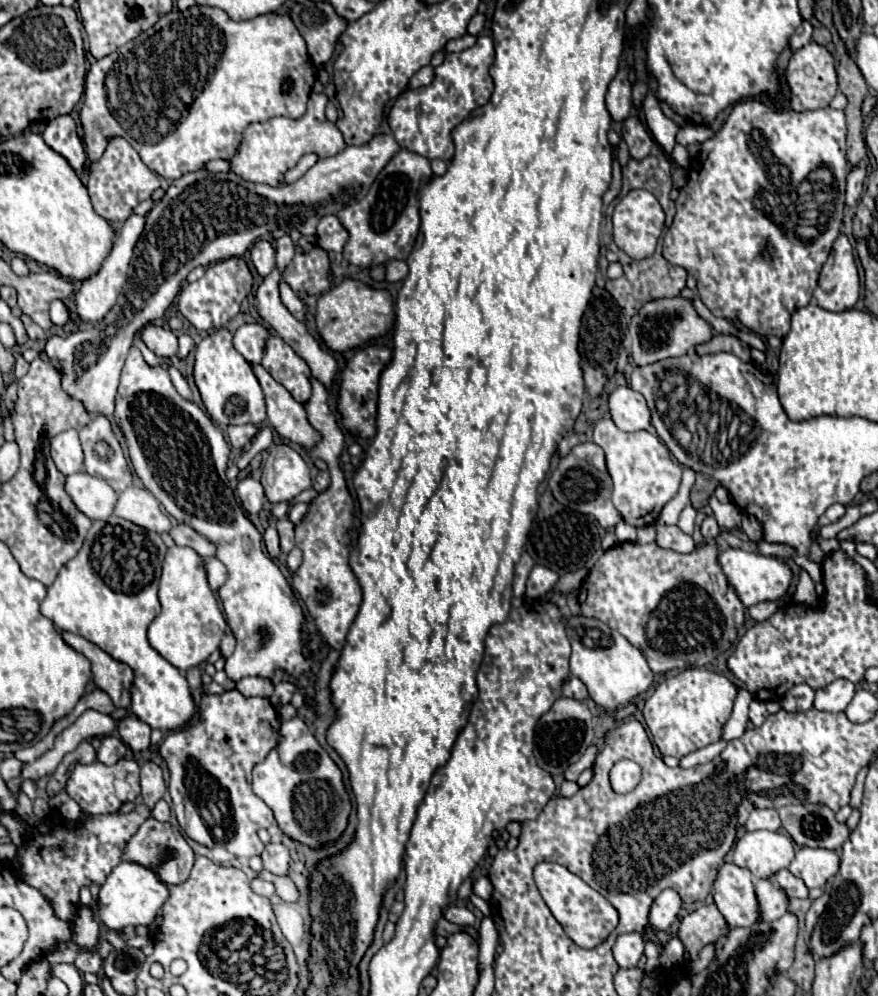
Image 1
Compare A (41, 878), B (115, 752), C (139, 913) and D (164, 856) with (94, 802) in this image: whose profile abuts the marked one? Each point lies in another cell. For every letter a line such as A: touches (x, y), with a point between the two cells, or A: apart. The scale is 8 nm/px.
A: touches (103, 813)
B: touches (109, 764)
C: apart
D: apart

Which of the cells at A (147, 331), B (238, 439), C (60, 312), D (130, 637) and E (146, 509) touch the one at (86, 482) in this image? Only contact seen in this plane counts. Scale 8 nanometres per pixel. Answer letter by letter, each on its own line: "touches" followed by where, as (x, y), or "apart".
A: apart
B: apart
C: apart
D: touches (103, 519)
E: touches (115, 503)

